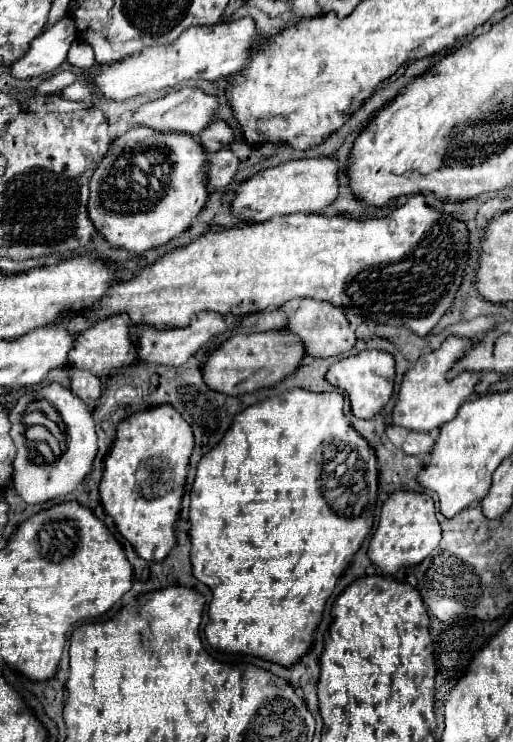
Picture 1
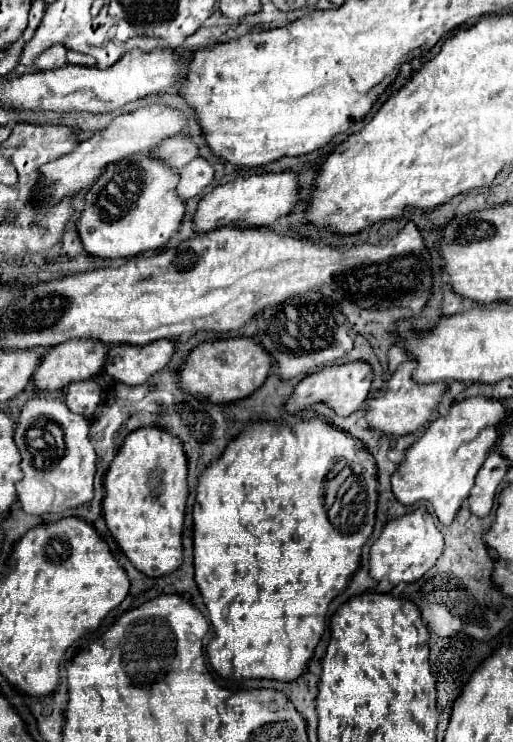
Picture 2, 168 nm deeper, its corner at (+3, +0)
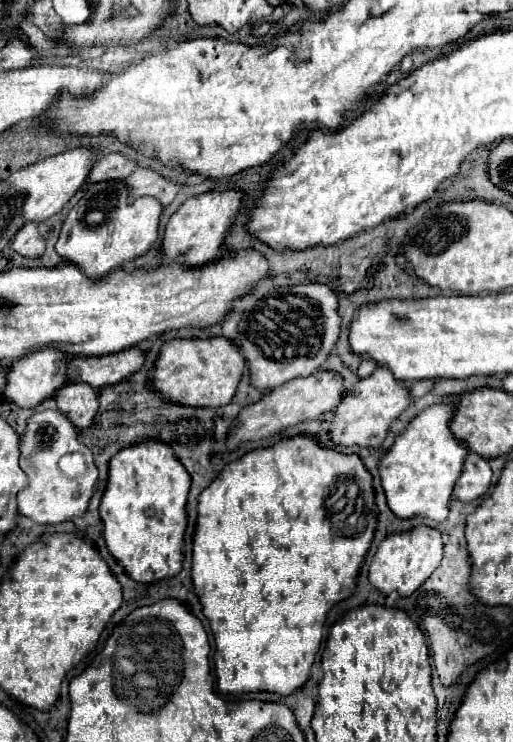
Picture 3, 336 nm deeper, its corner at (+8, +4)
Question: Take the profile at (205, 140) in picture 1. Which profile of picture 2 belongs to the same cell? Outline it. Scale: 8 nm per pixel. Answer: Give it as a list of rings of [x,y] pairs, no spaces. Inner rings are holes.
[[[179,134],[179,136],[165,140],[153,152],[157,154],[157,158],[165,158],[165,162],[175,166],[175,168],[185,166],[187,162],[191,162],[193,158],[199,156],[197,144],[193,142],[191,136],[185,136],[185,134]]]

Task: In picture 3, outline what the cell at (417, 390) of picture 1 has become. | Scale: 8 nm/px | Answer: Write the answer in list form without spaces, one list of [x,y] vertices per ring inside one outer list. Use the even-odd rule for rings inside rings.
[[[380,366],[374,370],[372,376],[358,380],[354,388],[346,392],[342,402],[336,406],[336,414],[332,416],[328,436],[336,446],[358,444],[368,448],[380,448],[388,434],[390,422],[398,418],[408,404],[410,404],[410,390],[400,380],[396,380],[386,366]]]

